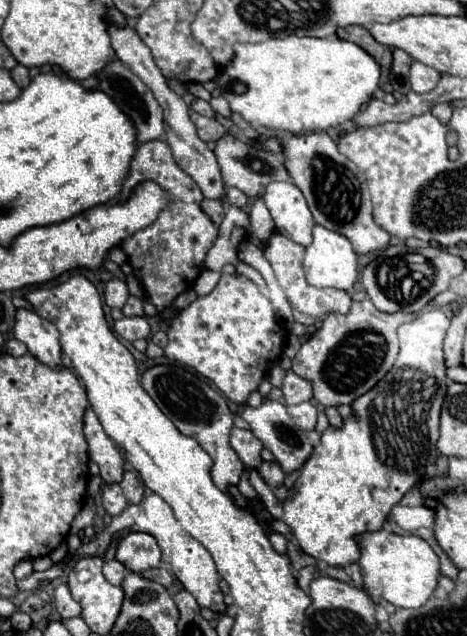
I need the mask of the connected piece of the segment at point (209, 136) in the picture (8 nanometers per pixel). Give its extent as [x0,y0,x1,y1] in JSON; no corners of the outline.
[191,112,225,142]

